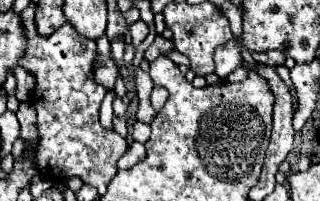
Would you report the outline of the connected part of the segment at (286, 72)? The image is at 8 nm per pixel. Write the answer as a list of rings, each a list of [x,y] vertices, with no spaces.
[[[277,66],[275,67],[278,75],[283,79],[289,90],[291,91],[291,95],[293,97],[294,106],[293,106],[293,114],[295,113],[295,109],[297,109],[297,94],[295,91],[295,87],[293,87],[293,83],[290,79],[290,70],[285,66]]]

